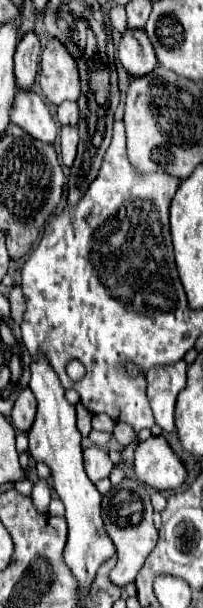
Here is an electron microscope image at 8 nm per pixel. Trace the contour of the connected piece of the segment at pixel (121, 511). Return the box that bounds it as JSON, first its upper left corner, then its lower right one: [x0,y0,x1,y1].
[103,479,157,587]

